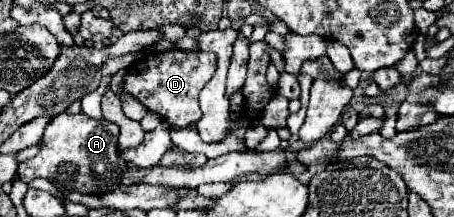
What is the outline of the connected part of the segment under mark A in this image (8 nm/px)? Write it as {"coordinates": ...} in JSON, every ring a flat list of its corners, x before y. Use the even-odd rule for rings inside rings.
{"coordinates":[[61,113,53,117,45,127,39,153,17,167,19,179,29,183,37,177,43,177,57,189,79,189,81,193,103,195,105,191,119,187,121,171,125,169,125,163,117,157,117,139,119,127,111,121,95,121,83,113]]}

